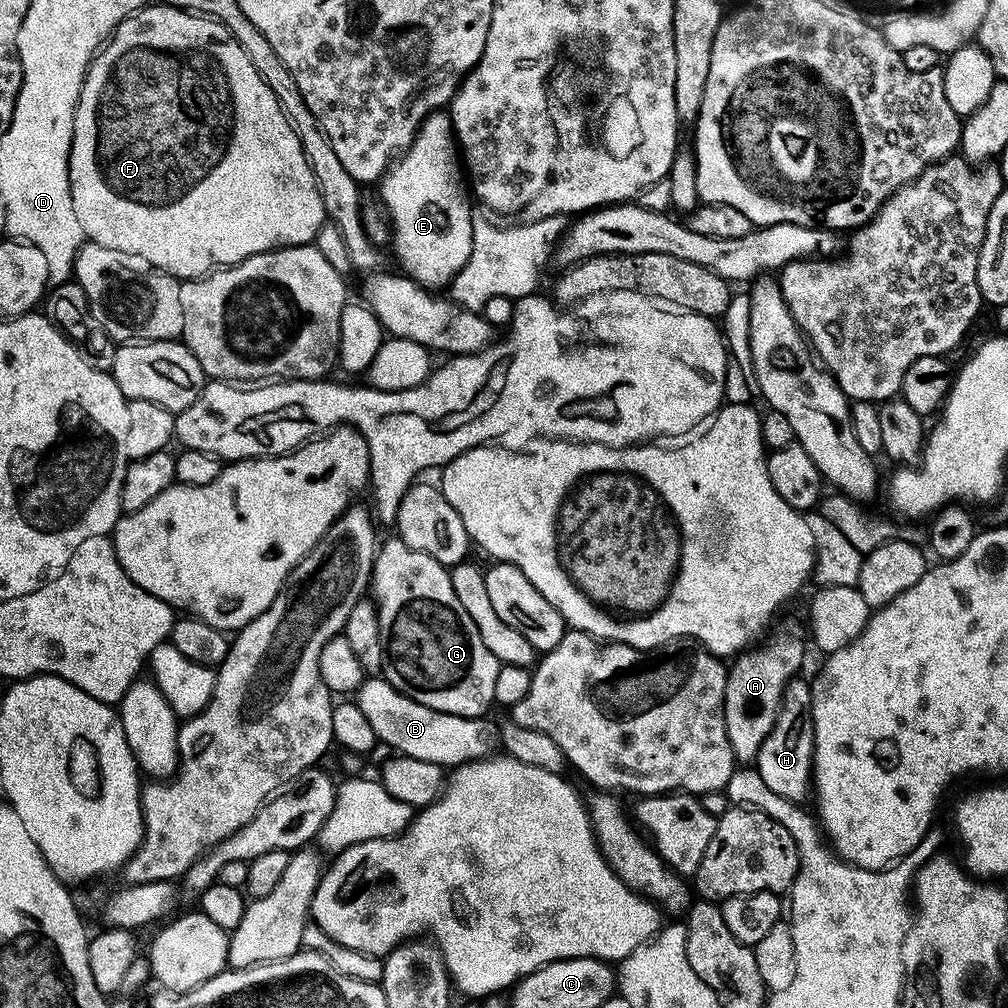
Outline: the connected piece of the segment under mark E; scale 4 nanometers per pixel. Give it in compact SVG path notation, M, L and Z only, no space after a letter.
M447 111L431 112L420 126L414 142L384 173L379 181L380 200L392 219L392 228L396 237L392 244L396 247L396 256L405 273L416 283L429 290L440 290L443 284L460 276L460 267L470 258L472 253L472 204L470 188L462 171L462 160L458 155L458 141L452 126L451 115Z

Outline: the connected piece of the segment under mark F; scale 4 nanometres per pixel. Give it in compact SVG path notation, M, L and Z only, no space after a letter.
M164 2L154 5L153 8L145 6L126 17L108 37L100 51L92 57L92 65L84 76L80 101L76 107L72 149L68 159L68 181L72 200L126 198L132 200L136 208L144 208L144 212L152 208L152 224L144 224L144 228L136 228L136 232L124 232L124 236L128 236L128 244L136 244L136 248L150 248L152 244L164 244L168 252L170 248L176 248L178 278L180 263L182 278L195 278L213 271L217 266L237 264L247 256L259 252L291 248L293 245L311 245L320 232L320 227L326 223L322 194L316 185L312 168L306 162L306 154L302 154L302 142L298 142L298 134L290 130L290 122L286 122L286 114L282 114L278 98L274 98L270 86L262 82L262 78L258 78L258 70L254 70L254 62L246 58L245 48L238 46L230 30L226 30L226 26L222 26L212 17L186 12L182 8L170 8Z

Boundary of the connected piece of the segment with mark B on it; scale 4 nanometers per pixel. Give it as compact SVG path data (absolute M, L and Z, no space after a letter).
M365 678L354 693L354 703L362 710L362 714L366 714L381 745L389 744L393 748L391 750L393 753L418 758L422 762L434 762L441 766L468 764L471 760L485 759L498 744L497 725L495 723L492 725L488 718L455 716L430 710L430 706L422 706L422 702L414 702L414 698L402 694L389 680L383 678Z

